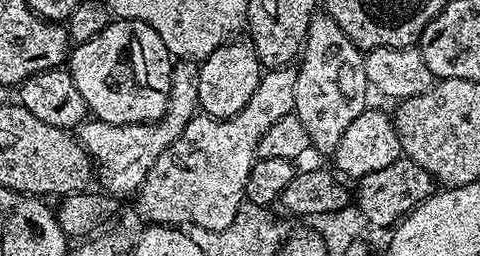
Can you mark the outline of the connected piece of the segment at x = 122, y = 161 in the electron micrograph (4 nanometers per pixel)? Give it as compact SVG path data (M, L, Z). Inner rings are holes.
M182 58L174 64L170 83L170 97L166 113L162 119L148 124L109 124L103 120L87 119L78 125L76 135L86 155L96 168L96 180L107 193L117 198L137 193L142 187L148 170L180 138L184 126L199 111L198 106L198 69L199 65L189 58Z

